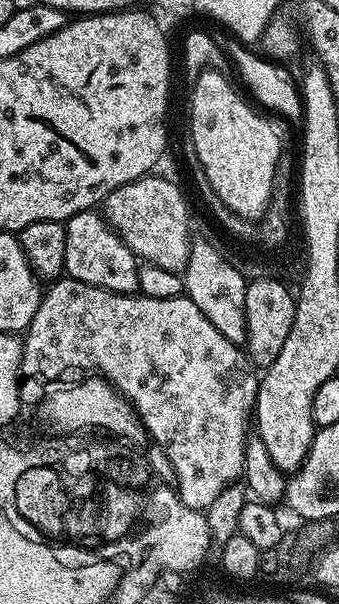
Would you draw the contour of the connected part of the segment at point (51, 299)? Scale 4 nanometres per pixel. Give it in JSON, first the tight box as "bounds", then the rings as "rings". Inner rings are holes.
{"bounds":[21,277,258,509],"rings":[[[59,277],[45,288],[40,309],[36,309],[36,317],[32,317],[30,326],[24,332],[22,340],[23,359],[21,367],[21,395],[23,404],[30,405],[30,402],[38,395],[38,383],[34,379],[46,379],[54,371],[54,355],[66,367],[83,367],[84,370],[97,373],[103,379],[109,379],[118,391],[134,406],[134,412],[142,418],[142,424],[146,427],[147,436],[157,446],[163,448],[168,455],[168,460],[172,463],[174,470],[174,480],[178,498],[184,505],[195,509],[204,509],[220,497],[220,493],[225,487],[232,483],[239,482],[242,466],[244,465],[244,449],[246,440],[252,431],[252,416],[254,414],[254,402],[258,396],[258,380],[255,368],[252,366],[245,350],[239,344],[228,341],[200,309],[185,294],[176,297],[148,297],[141,293],[133,295],[120,295],[116,291],[100,289],[96,285],[88,285],[79,279],[69,277]]]}

